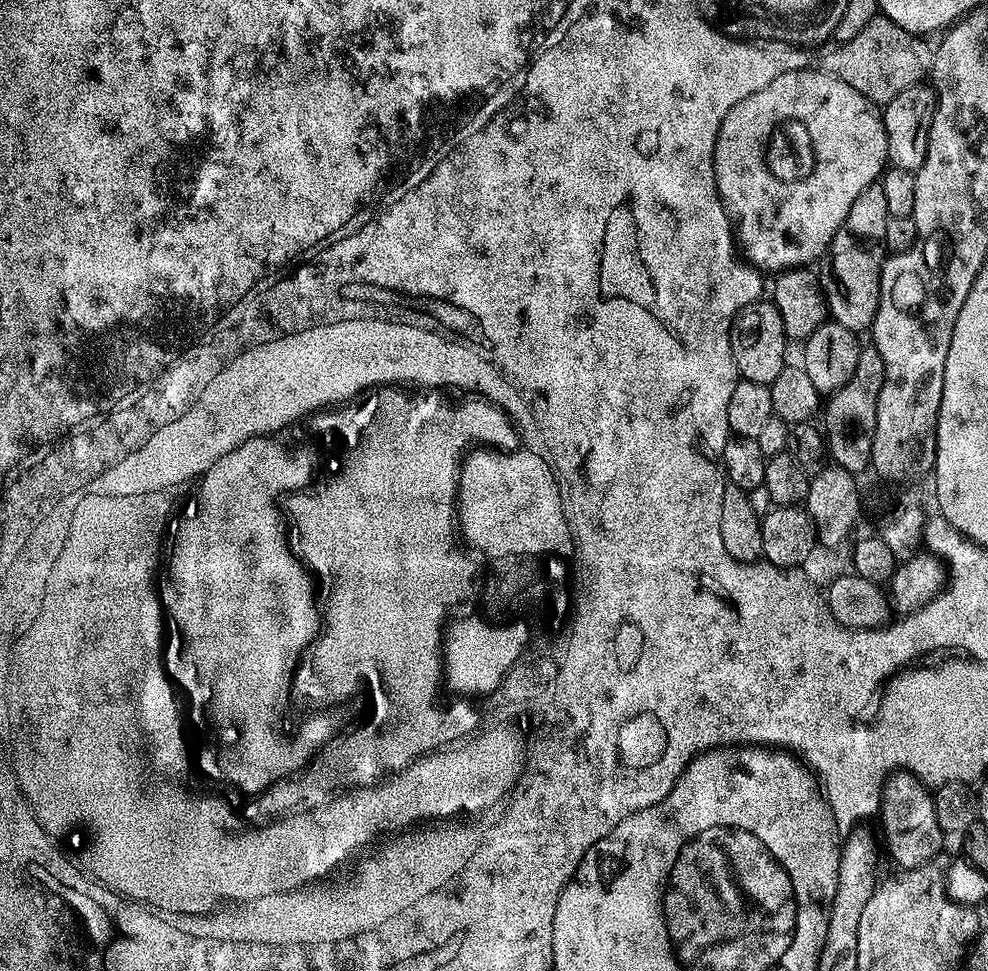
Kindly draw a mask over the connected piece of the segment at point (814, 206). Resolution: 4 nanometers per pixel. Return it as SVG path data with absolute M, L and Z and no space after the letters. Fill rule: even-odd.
M807 67L786 74L778 74L774 82L762 86L762 90L756 91L755 94L750 94L750 98L742 98L742 102L738 102L738 106L734 106L730 114L722 118L722 126L718 130L718 138L714 146L714 178L723 212L734 229L734 236L739 247L741 244L745 254L748 255L749 262L747 263L764 274L767 274L766 272L781 274L793 268L812 266L820 255L821 259L831 249L834 234L838 234L838 230L846 222L846 214L850 214L850 206L854 206L854 198L858 198L858 194L862 194L866 186L877 183L889 163L888 143L881 109L871 104L862 94L858 94L854 86L846 86L842 78L833 76L827 70L812 71L811 67Z

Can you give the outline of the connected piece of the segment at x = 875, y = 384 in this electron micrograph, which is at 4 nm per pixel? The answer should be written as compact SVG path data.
M871 346L861 347L858 354L858 367L854 375L842 390L831 393L827 397L826 407L823 409L824 424L822 431L826 441L826 452L831 463L845 468L853 474L860 474L872 462L872 447L874 446L874 422L878 410L878 394L882 390L884 381L884 367L882 354Z

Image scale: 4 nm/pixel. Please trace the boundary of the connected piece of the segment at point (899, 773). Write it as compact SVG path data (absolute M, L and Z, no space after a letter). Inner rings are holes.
M896 770L883 782L880 791L880 810L878 821L884 831L882 844L888 847L888 856L897 865L897 869L917 868L933 861L940 843L946 840L938 826L938 818L934 814L933 793L929 785L912 770Z

